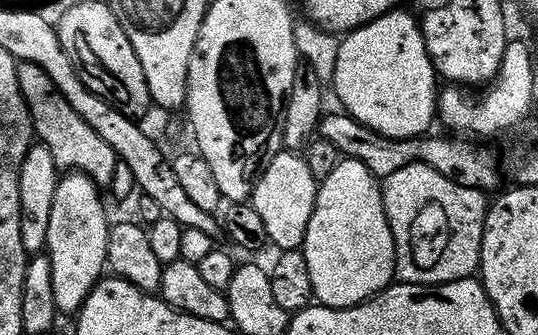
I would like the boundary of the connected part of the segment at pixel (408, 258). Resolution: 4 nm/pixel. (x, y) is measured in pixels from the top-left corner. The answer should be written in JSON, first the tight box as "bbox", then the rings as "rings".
{"bbox":[381,164,486,284],"rings":[[[408,164],[395,174],[384,177],[381,184],[383,210],[395,238],[395,276],[406,284],[446,284],[473,276],[481,263],[481,239],[485,225],[486,193],[480,188],[468,188],[422,164]]]}

